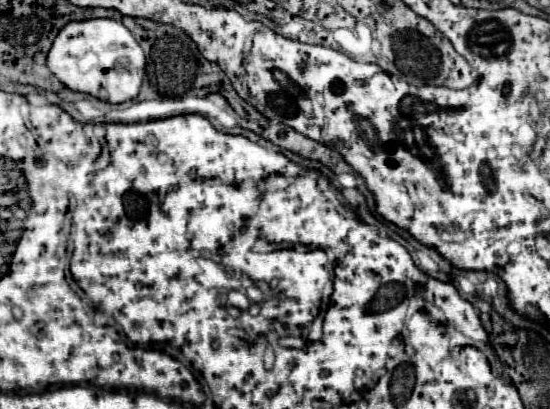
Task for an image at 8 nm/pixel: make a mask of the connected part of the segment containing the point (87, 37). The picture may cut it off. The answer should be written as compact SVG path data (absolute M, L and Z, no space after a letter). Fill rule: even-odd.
M93 18L61 28L47 54L47 66L67 88L119 104L137 98L145 74L145 54L121 22Z

